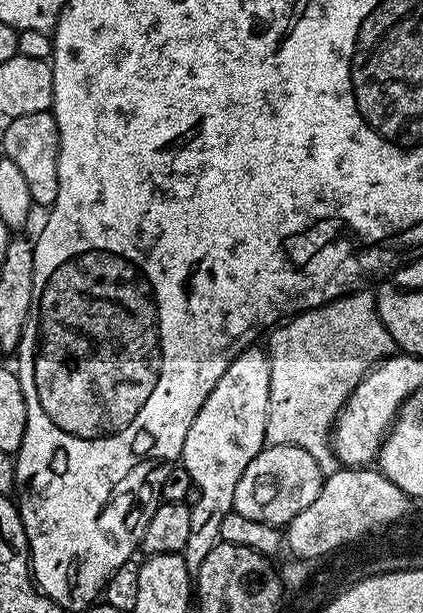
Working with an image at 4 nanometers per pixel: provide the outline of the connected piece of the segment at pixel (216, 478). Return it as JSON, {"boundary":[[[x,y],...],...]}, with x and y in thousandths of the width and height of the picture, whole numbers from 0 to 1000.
{"boundary":[[[596,564],[574,569],[541,591],[541,604],[513,617],[513,630],[494,636],[494,649],[466,669],[466,682],[456,682],[456,695],[447,695],[447,708],[437,708],[437,728],[428,746],[428,762],[447,773],[452,788],[475,799],[475,816],[449,827],[447,884],[437,884],[430,907],[442,925],[468,930],[475,917],[485,917],[494,897],[522,883],[522,852],[546,837],[556,825],[560,786],[570,786],[570,773],[579,773],[579,760],[608,747],[608,741],[631,724],[626,715],[626,688],[631,687],[631,664],[636,662],[636,597],[641,587],[619,566]]]}

